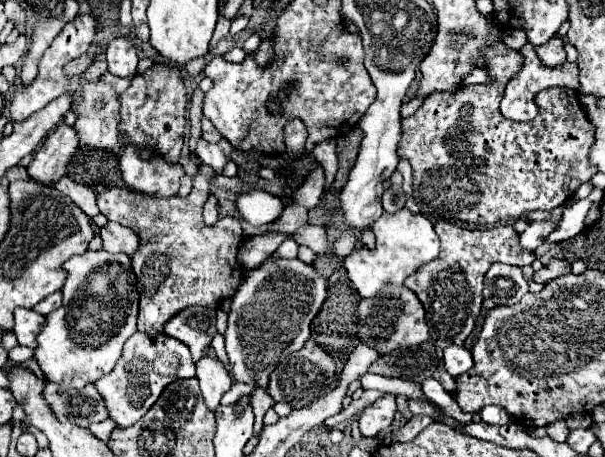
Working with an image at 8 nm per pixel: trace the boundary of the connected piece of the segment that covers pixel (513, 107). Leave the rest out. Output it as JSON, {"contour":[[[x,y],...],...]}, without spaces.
{"contour":[[[526,43],[522,47],[522,55],[526,57],[524,61],[524,69],[508,83],[507,102],[505,105],[500,105],[501,113],[508,119],[514,121],[530,121],[538,115],[538,105],[534,103],[538,91],[542,89],[548,89],[548,87],[568,87],[568,89],[578,89],[578,67],[574,63],[564,63],[560,67],[544,67],[540,63],[540,59],[536,57],[536,51],[534,51],[534,45],[532,43]]]}

